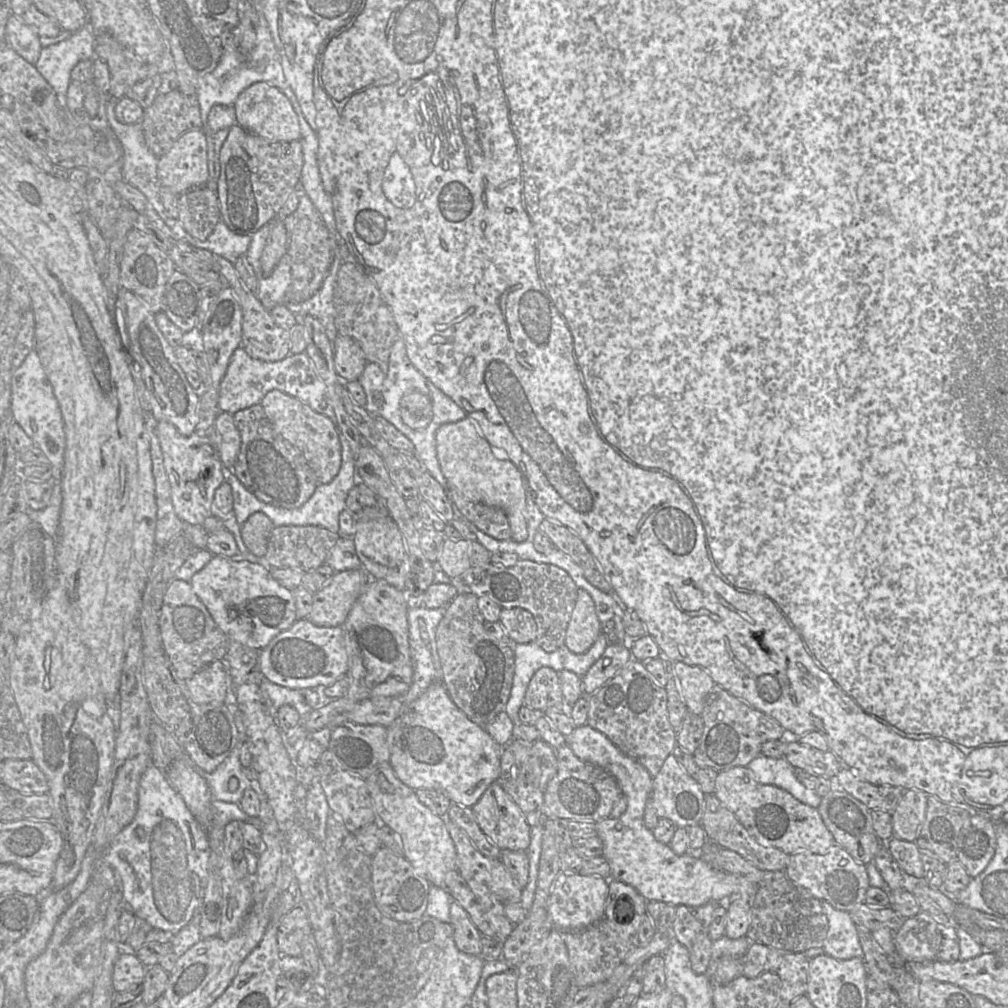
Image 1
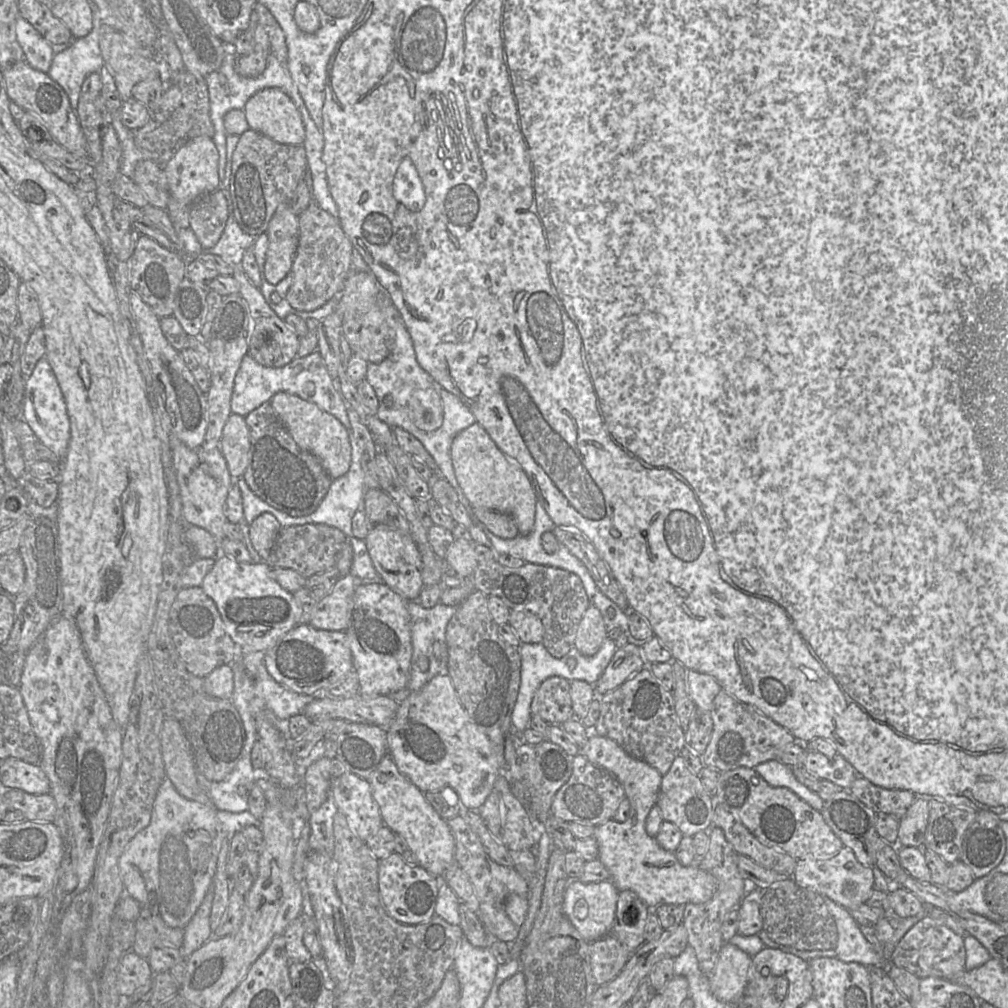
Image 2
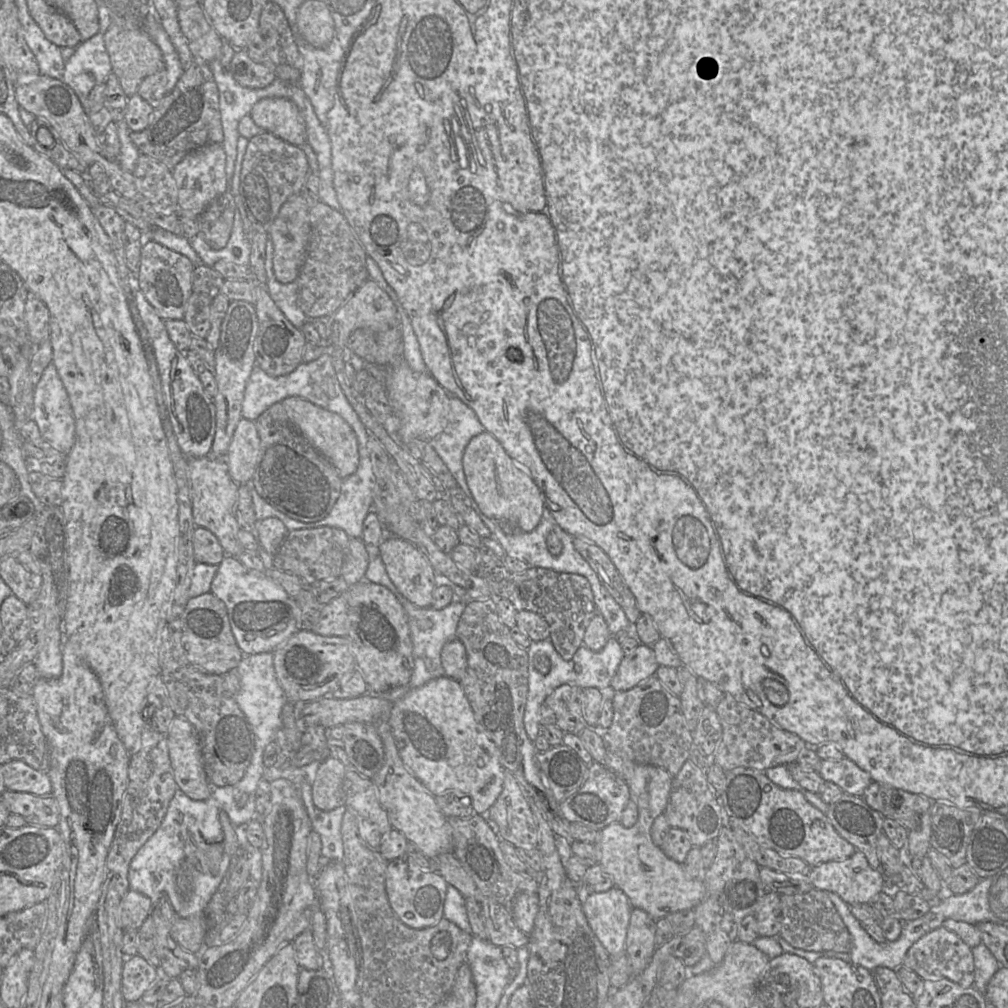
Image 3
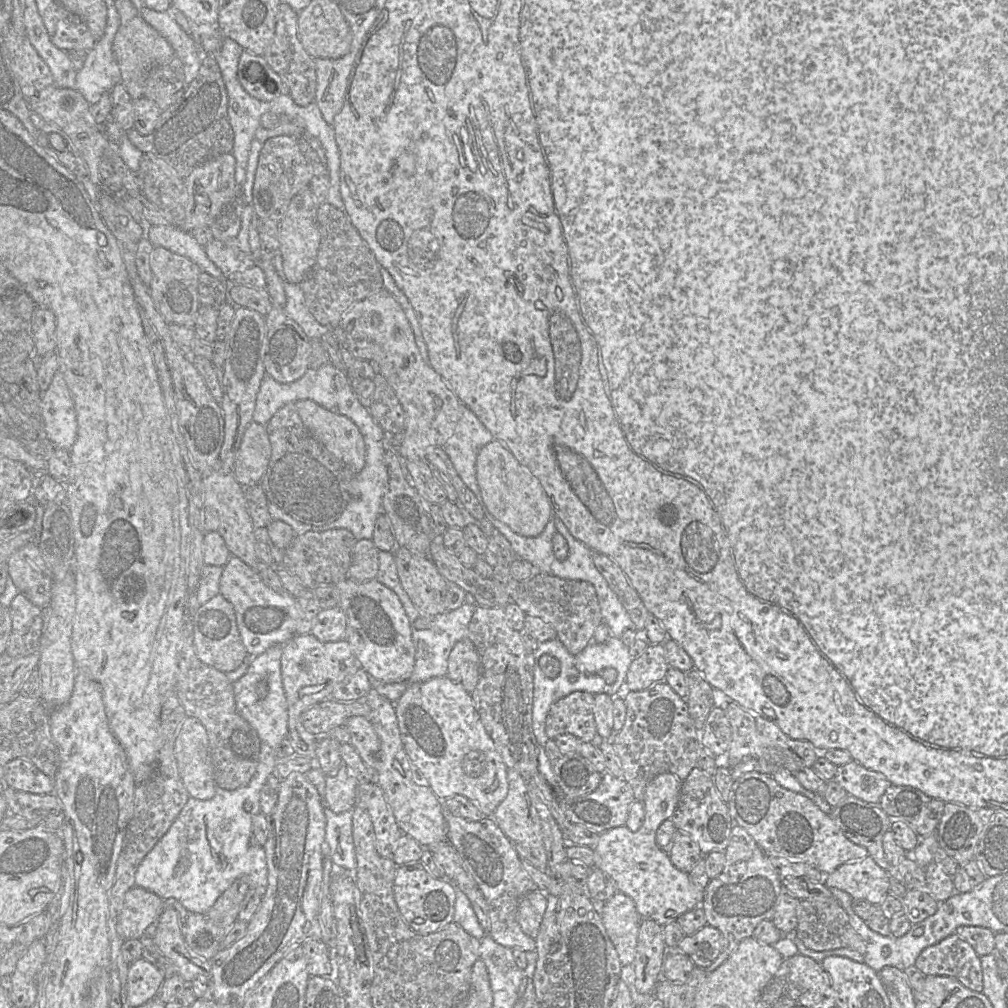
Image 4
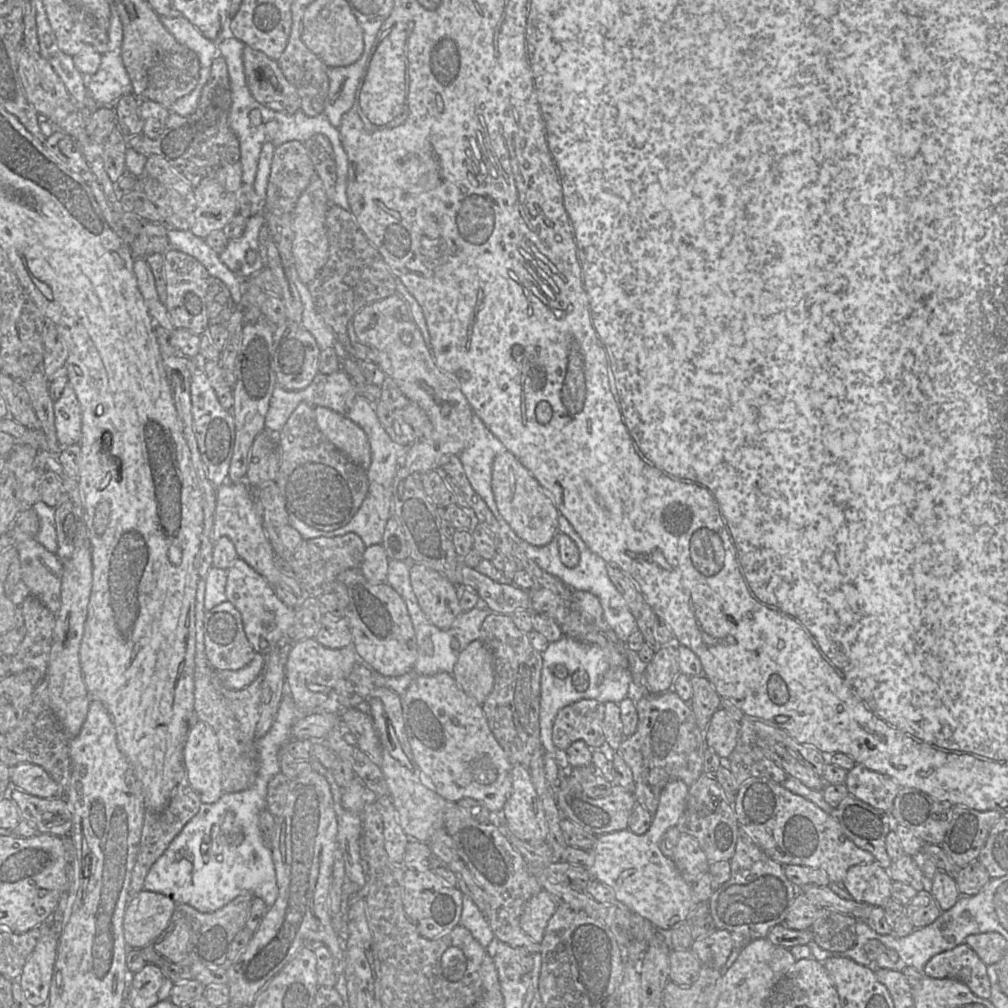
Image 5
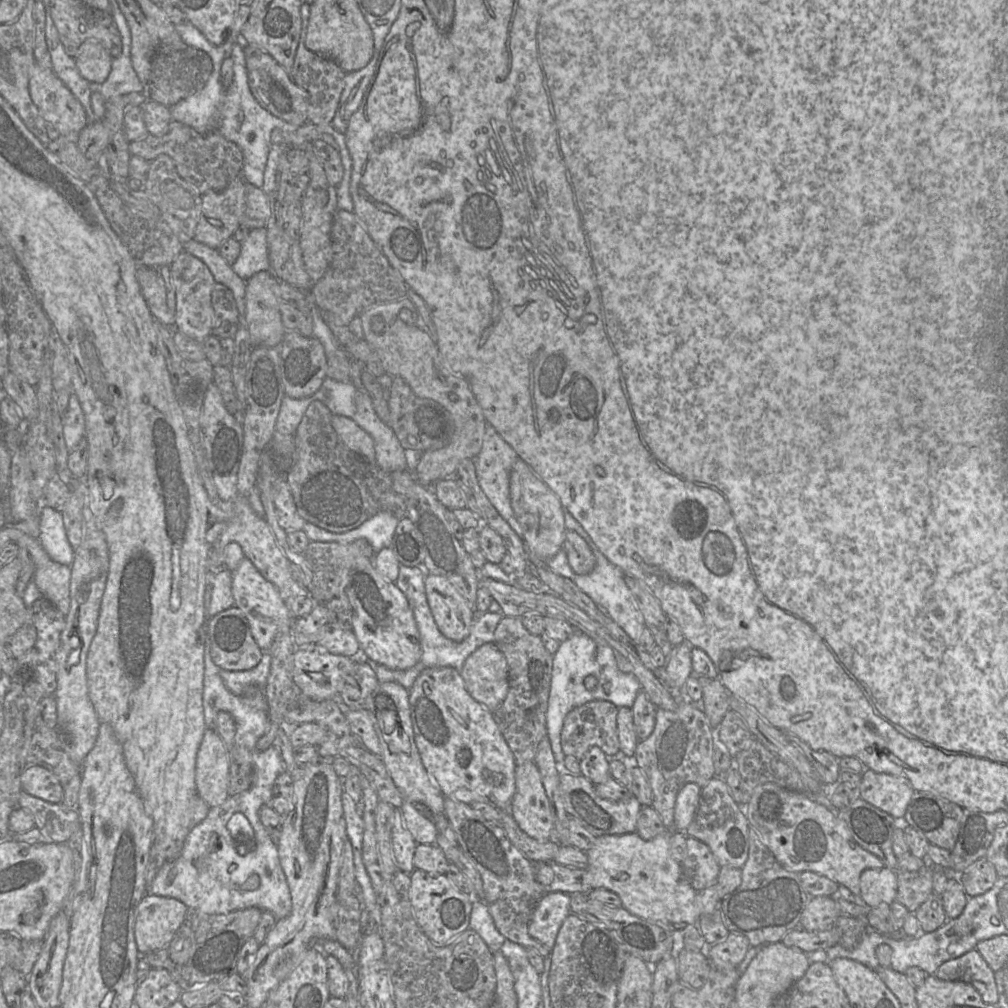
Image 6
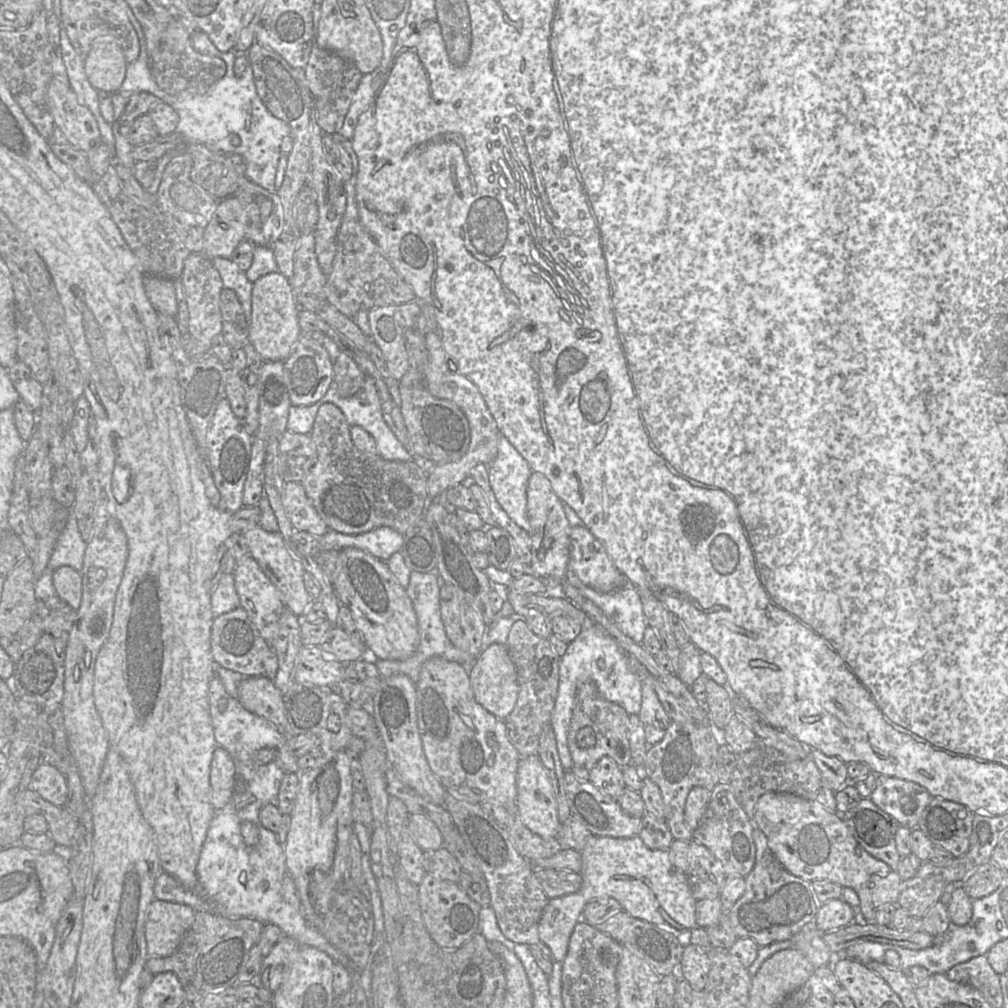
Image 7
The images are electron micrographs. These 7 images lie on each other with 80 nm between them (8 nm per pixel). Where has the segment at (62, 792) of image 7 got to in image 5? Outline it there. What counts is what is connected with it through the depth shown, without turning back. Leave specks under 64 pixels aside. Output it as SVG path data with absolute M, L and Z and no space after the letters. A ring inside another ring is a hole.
M20 763L10 768L10 779L18 789L43 798L60 797L58 783L41 766L32 763Z

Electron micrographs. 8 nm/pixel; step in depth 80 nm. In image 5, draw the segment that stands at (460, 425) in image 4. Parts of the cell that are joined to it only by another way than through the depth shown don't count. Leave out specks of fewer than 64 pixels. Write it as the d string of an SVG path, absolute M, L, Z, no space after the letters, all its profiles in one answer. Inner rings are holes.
M474 414L470 443L458 457L473 489L484 499L496 519L503 517L492 491L492 466L495 458L504 451L508 451L504 444Z

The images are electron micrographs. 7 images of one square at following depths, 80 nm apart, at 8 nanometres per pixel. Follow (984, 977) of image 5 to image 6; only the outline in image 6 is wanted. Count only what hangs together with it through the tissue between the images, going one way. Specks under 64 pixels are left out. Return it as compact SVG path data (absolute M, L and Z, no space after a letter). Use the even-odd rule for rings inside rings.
M976 948L942 963L934 975L946 981L969 983L978 991L985 1003L998 1003L995 972Z

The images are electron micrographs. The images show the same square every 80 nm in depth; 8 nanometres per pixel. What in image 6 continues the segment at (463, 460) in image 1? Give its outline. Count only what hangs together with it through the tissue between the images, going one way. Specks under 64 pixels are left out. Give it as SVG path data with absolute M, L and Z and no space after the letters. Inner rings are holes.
M522 459L515 462L510 474L510 499L515 516L522 527L523 541L527 549L543 560L556 555L563 548L567 531L563 505L559 497Z

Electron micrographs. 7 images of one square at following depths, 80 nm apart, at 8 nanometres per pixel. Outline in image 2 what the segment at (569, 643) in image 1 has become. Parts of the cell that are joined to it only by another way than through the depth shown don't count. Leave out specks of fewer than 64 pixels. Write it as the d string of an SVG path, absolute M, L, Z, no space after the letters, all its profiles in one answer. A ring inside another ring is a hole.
M590 604L577 628L574 647L584 656L592 656L599 651L607 636L599 609Z

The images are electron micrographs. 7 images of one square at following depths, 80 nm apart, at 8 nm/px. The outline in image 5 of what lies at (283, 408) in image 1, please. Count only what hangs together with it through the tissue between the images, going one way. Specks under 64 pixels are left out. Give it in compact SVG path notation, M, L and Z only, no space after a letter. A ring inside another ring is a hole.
M315 406L314 413L325 437L351 461L367 470L371 464L371 448L364 430L331 409Z

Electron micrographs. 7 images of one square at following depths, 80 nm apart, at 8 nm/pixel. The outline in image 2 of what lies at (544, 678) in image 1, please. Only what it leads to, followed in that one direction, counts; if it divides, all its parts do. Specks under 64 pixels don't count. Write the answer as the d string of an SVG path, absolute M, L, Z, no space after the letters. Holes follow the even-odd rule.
M558 676L549 677L543 681L533 696L531 713L539 716L549 725L561 726L569 720L576 719L570 696L570 681Z

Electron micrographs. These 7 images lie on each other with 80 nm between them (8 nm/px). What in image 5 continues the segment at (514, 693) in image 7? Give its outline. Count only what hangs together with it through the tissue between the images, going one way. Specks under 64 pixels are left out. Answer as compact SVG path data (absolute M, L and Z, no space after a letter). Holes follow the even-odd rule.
M481 640L471 642L460 652L452 675L482 705L494 686L493 656L489 648Z

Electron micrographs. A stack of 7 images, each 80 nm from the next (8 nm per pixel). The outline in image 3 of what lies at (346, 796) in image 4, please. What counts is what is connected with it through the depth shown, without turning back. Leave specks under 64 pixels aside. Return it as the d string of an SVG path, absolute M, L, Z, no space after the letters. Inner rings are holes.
M332 757L320 763L312 783L312 800L317 808L330 811L343 804L346 771L344 764Z

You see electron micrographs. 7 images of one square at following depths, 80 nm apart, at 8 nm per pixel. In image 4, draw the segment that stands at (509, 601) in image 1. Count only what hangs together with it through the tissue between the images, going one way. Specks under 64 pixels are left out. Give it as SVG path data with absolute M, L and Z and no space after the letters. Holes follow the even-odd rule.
M504 560L493 568L492 578L504 587L513 603L529 616L539 617L550 623L557 638L569 651L576 655L593 642L597 626L602 622L601 610L592 584L582 580L568 580L546 573L538 573L527 581L513 578Z

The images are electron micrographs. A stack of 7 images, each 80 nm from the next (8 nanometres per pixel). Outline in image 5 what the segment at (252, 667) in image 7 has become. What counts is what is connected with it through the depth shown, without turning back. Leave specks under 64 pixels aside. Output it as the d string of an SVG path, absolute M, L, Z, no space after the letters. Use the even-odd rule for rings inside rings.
M229 601L205 612L203 635L207 660L215 670L239 670L247 666L256 654L246 637L240 612Z

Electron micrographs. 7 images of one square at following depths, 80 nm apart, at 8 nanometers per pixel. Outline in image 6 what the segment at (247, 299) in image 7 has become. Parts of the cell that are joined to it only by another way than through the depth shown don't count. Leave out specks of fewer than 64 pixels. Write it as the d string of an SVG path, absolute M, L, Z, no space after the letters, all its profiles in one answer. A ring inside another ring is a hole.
M194 238L183 244L183 250L203 261L211 271L216 282L224 284L233 292L241 321L245 316L246 280L239 277L218 252Z

